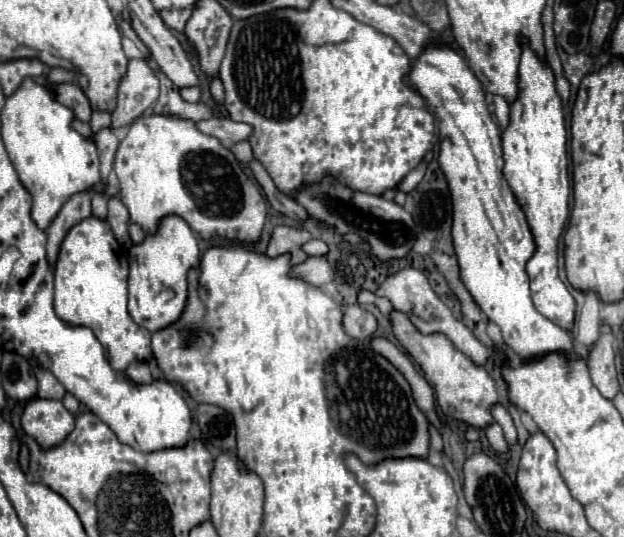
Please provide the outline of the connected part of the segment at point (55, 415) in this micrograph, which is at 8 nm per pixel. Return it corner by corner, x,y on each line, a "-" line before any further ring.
34,398
26,404
22,414
22,428
42,448
56,448
68,432
72,432
74,416
58,400

